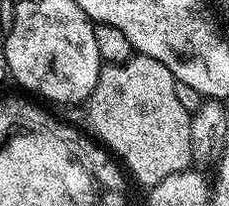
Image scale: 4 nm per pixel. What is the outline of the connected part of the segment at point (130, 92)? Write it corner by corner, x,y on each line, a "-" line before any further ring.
136,53
128,62
104,65
85,103
90,133
143,188
156,186
165,176
173,176
192,165
192,115
181,108
175,83
173,72
161,60

